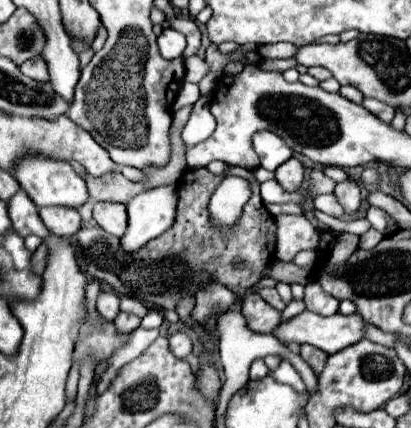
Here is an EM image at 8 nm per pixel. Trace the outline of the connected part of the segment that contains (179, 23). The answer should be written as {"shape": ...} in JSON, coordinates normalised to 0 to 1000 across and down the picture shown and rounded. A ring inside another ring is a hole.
{"shape":[[[421,37],[421,42],[411,42],[406,51],[411,51],[411,61],[416,61],[421,70],[440,75],[440,79],[455,89],[450,131],[470,131],[470,126],[484,117],[484,107],[489,107],[489,75],[484,75],[484,65],[479,65],[474,47],[465,47],[465,42],[460,42],[460,47],[450,47],[450,42]]]}

